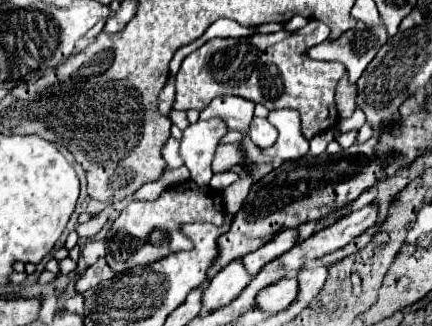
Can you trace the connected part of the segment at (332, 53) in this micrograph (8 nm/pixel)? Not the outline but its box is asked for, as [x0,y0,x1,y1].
[310,22,386,84]

